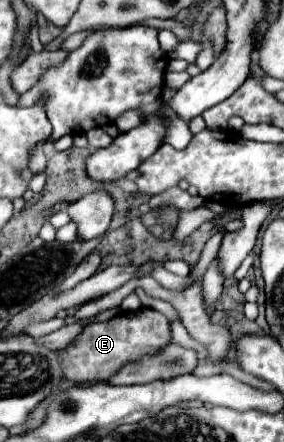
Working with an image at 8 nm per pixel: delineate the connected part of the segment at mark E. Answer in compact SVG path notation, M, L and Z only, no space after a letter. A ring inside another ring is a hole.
M143 308L143 322L139 316L115 316L109 322L87 324L81 330L81 334L75 336L75 340L67 348L61 348L57 354L67 380L95 382L95 380L109 380L127 362L141 360L145 354L155 354L169 342L171 342L169 320L153 308Z

